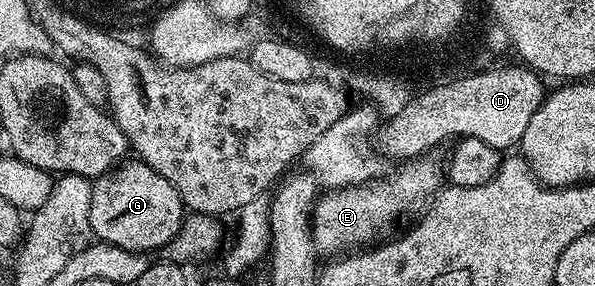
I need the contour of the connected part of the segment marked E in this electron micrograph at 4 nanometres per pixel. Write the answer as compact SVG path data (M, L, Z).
M431 157L408 159L400 167L403 168L393 172L391 179L383 177L363 186L331 189L320 194L313 212L315 246L320 252L328 251L328 256L335 257L360 245L374 244L382 231L389 230L398 221L402 211L409 210L418 199L434 196L445 179L440 164L438 167Z

